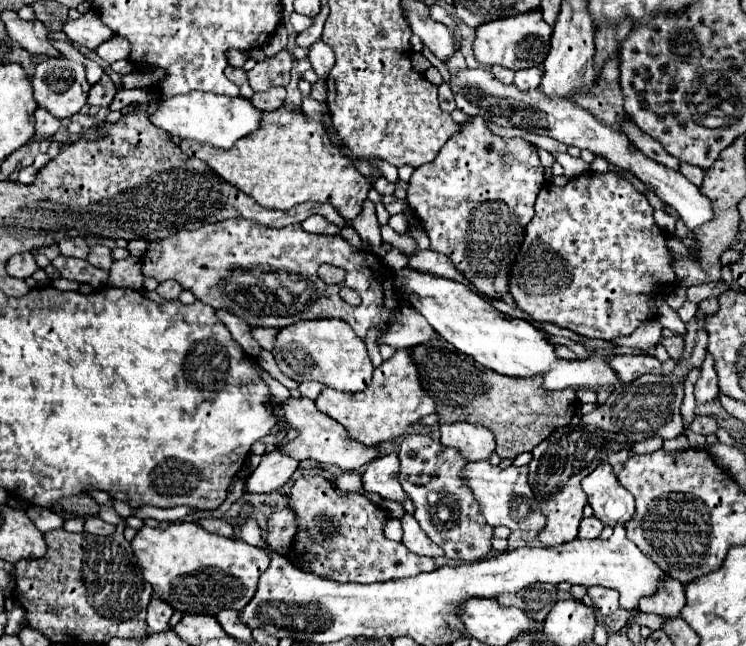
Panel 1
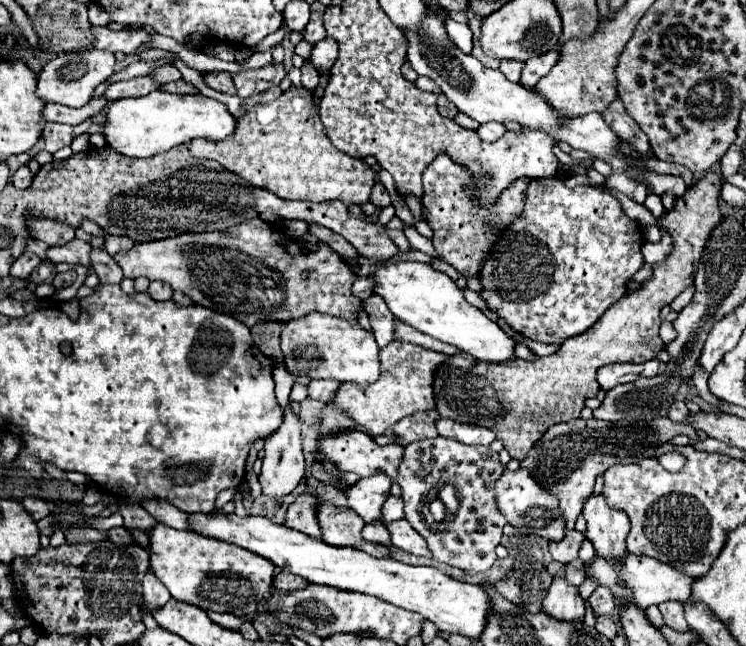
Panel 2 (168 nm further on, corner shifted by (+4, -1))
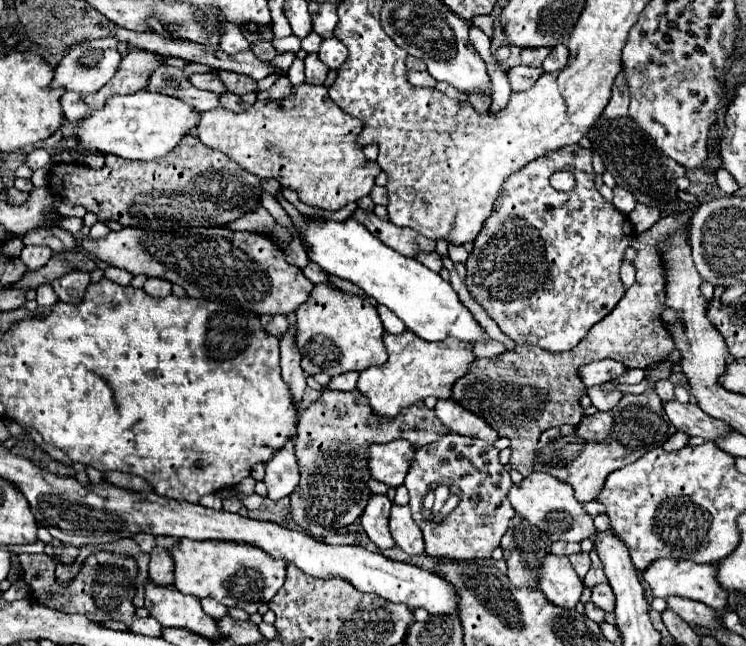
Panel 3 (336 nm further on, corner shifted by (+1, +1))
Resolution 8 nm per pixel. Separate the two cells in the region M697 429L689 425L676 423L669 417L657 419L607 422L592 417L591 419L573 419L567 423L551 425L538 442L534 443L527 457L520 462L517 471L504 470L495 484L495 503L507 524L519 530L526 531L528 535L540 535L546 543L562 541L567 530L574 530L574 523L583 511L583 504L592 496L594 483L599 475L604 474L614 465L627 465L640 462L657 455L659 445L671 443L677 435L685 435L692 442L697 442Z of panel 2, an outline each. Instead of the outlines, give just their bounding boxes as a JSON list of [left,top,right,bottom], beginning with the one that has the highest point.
[[520,417,698,530],[495,469,567,543]]

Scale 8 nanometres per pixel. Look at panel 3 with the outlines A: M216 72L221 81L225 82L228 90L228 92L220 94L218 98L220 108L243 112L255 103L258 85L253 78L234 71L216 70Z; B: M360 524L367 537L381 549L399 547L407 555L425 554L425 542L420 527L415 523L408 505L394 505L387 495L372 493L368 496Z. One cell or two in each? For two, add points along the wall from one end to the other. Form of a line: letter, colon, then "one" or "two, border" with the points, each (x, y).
A: two, border (228, 92), (236, 94), (255, 92)
B: two, border (393, 504), (388, 517), (388, 527), (395, 545)

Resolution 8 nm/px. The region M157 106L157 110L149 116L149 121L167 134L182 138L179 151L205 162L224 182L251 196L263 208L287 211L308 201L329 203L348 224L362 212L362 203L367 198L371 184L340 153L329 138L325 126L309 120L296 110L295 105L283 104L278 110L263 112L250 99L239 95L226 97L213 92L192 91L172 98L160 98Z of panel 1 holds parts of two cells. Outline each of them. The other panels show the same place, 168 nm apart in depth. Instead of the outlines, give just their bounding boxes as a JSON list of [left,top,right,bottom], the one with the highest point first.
[[149,91,263,149],[179,104,372,224]]

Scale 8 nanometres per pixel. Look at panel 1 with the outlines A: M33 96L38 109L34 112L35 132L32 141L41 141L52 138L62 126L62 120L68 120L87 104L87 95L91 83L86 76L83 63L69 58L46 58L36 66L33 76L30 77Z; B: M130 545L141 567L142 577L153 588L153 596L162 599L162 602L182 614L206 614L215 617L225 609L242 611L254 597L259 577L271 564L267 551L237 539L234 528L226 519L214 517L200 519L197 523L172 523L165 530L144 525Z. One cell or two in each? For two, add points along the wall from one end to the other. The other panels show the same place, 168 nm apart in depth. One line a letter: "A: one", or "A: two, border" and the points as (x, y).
A: two, border (38, 107), (49, 111), (61, 121)
B: two, border (198, 522), (208, 531), (236, 539)

